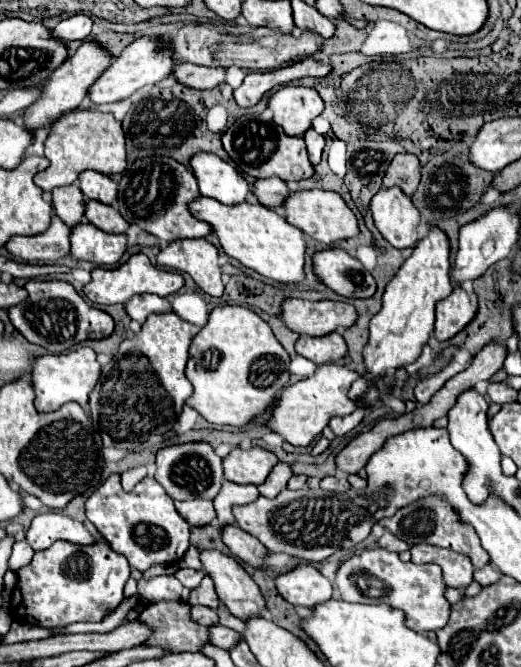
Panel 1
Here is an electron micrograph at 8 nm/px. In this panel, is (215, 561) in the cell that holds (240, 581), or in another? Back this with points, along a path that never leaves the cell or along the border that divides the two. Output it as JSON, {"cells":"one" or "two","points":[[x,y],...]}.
{"cells":"one","points":[[234,576]]}

